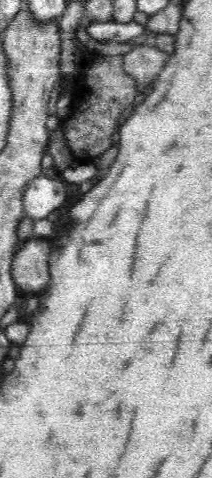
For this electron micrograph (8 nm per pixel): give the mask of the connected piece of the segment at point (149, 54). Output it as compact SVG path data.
M146 43L123 55L123 68L136 82L151 86L157 79L157 73L165 67L167 59L168 53Z

